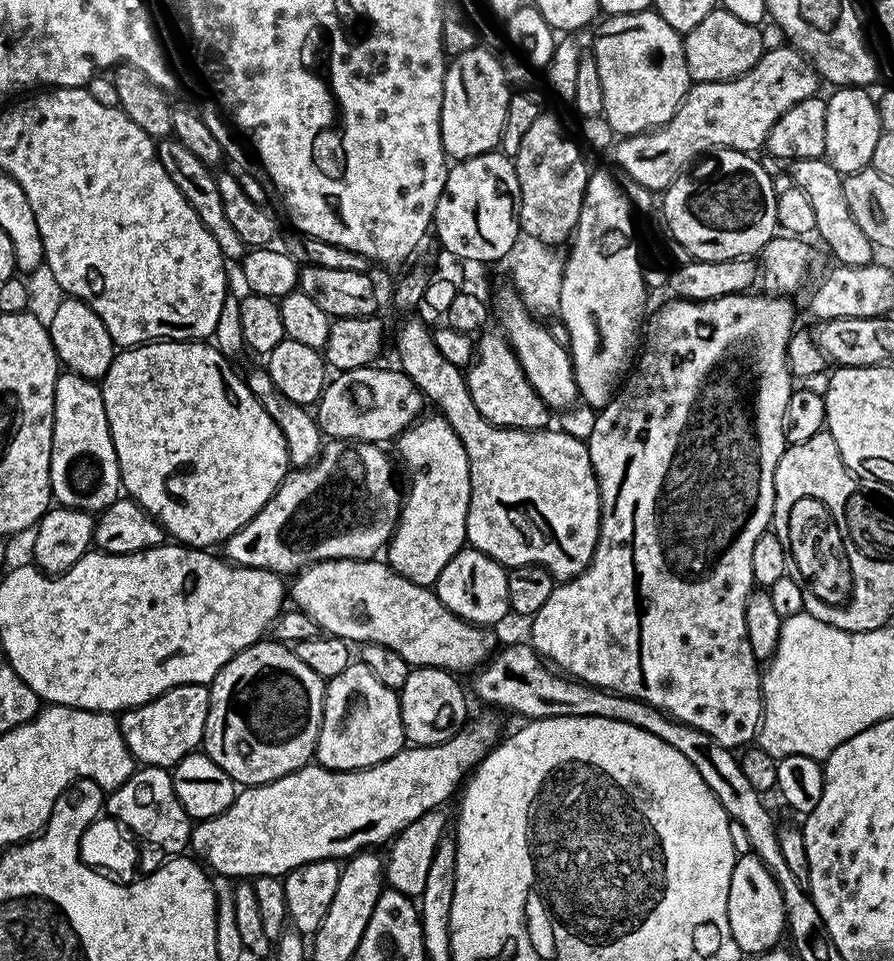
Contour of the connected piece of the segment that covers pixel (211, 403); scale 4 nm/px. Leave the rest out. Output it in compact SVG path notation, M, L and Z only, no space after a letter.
M207 339L191 342L161 342L159 344L143 344L140 348L121 351L113 359L107 378L102 385L104 401L104 417L110 434L110 442L114 446L114 454L118 462L118 478L120 479L120 496L132 504L144 518L151 521L153 527L164 534L163 539L177 548L189 550L220 550L224 543L235 541L243 528L250 526L267 510L268 504L280 491L285 476L288 475L290 461L294 449L288 444L286 430L280 419L264 405L262 398L250 390L250 386L238 374L237 365L216 348L215 343Z

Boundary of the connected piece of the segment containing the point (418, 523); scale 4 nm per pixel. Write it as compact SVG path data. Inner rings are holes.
M446 430L439 431L426 433L416 444L416 476L420 479L416 484L416 501L412 504L412 513L409 514L404 529L395 533L386 553L386 567L416 588L431 589L442 566L446 566L446 562L450 562L452 555L464 547L468 540L468 519L472 505L470 466L462 446L458 446L458 438L454 438Z

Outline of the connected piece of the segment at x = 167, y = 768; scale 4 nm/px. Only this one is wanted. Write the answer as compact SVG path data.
M189 684L187 688L176 688L162 698L127 713L128 741L141 765L171 773L193 756L201 747L204 738L208 694L207 687Z

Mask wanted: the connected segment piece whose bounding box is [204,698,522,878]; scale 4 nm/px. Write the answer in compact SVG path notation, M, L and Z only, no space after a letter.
M487 699L477 708L475 705L446 738L433 744L405 743L393 756L372 768L361 772L324 772L320 768L305 766L273 784L247 789L234 810L205 827L208 828L204 832L207 863L221 870L247 872L257 878L279 878L303 864L344 866L359 861L356 859L366 852L377 853L398 830L402 830L402 826L406 826L406 822L418 818L418 814L426 810L443 805L464 784L469 773L490 758L490 754L494 754L494 750L498 750L498 746L502 746L502 742L506 742L506 738L520 727L519 707L507 701Z

